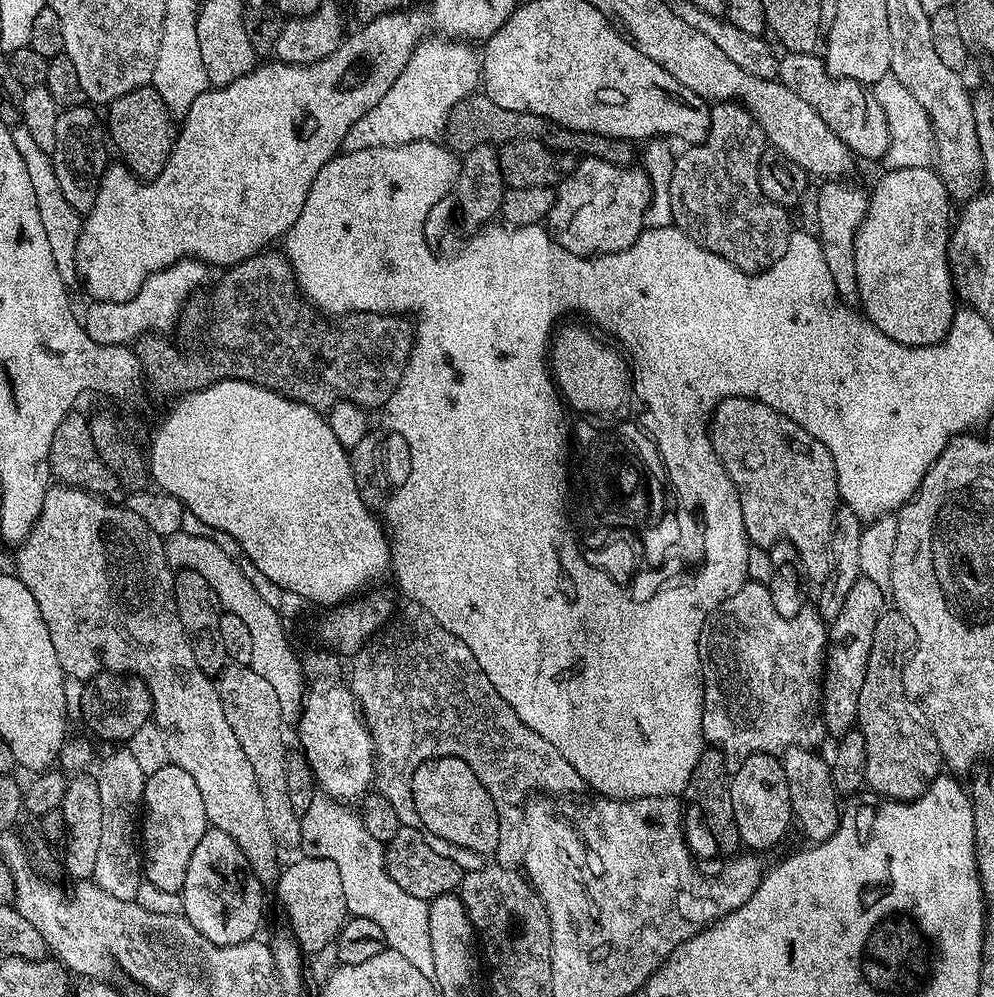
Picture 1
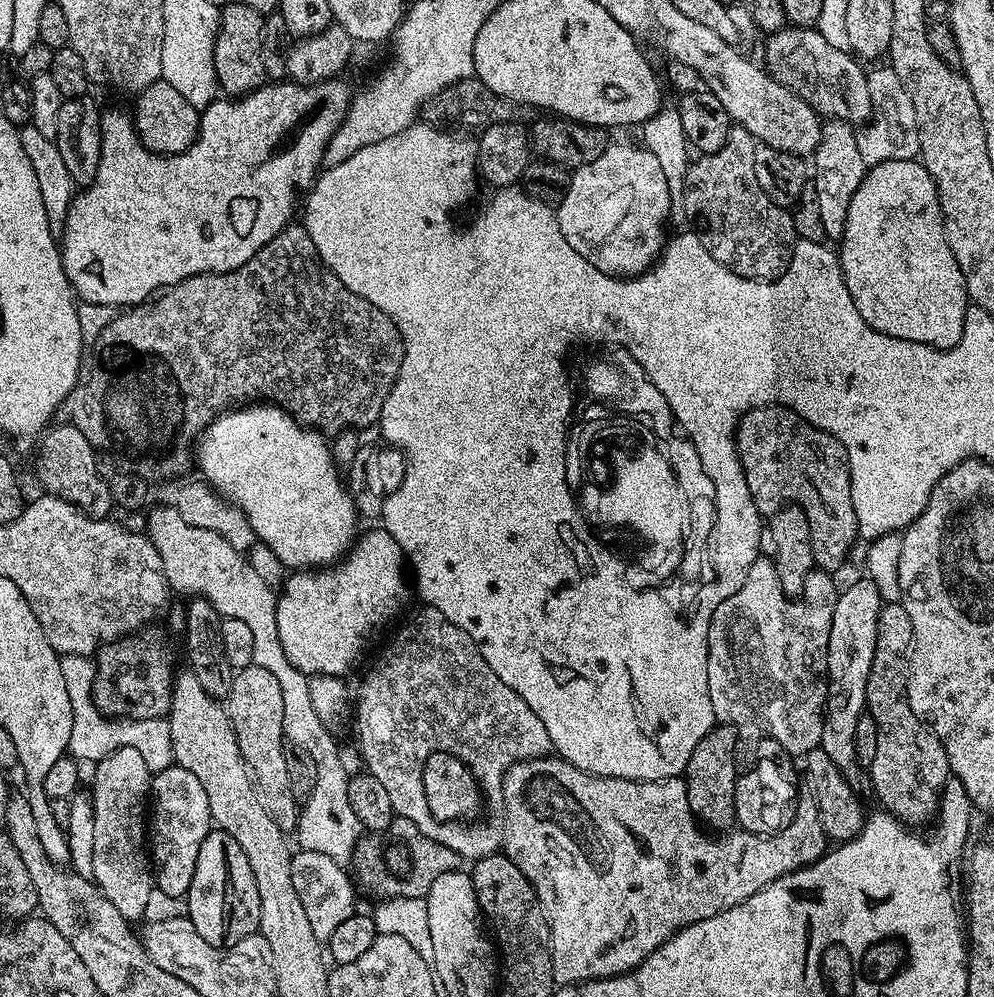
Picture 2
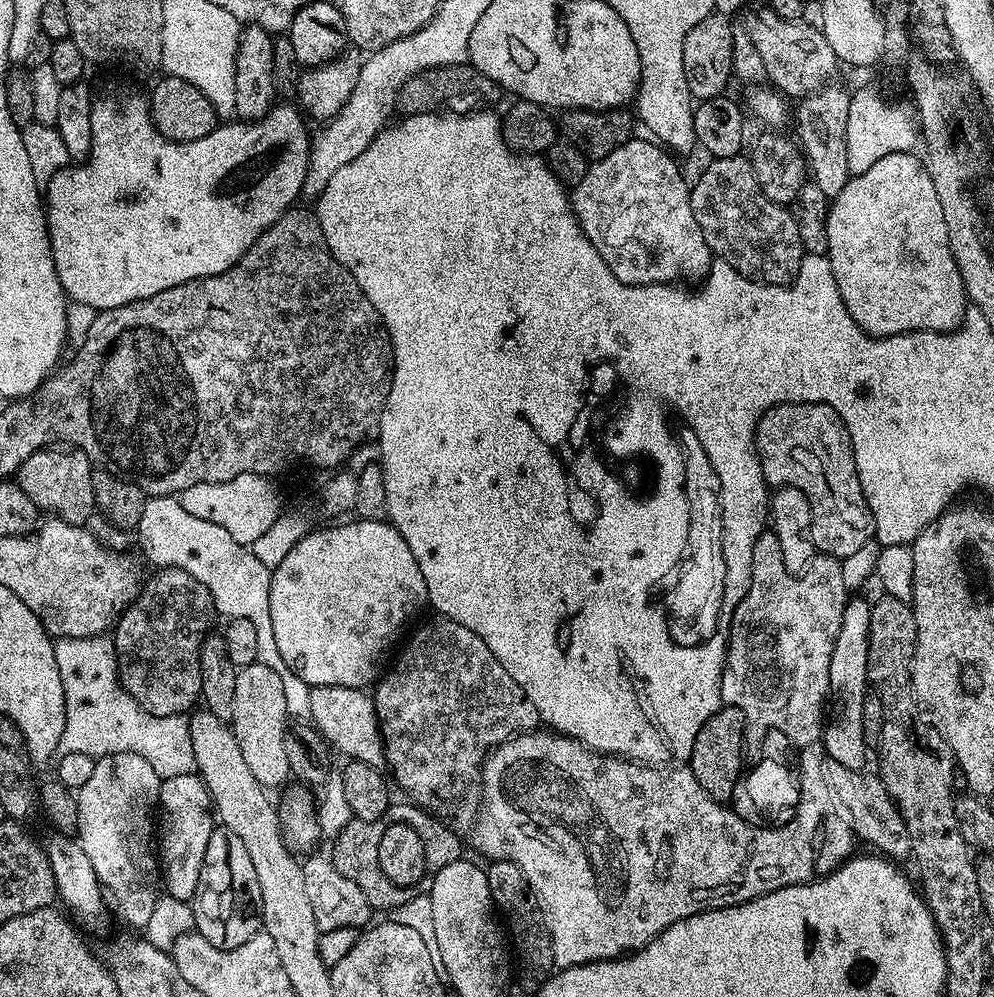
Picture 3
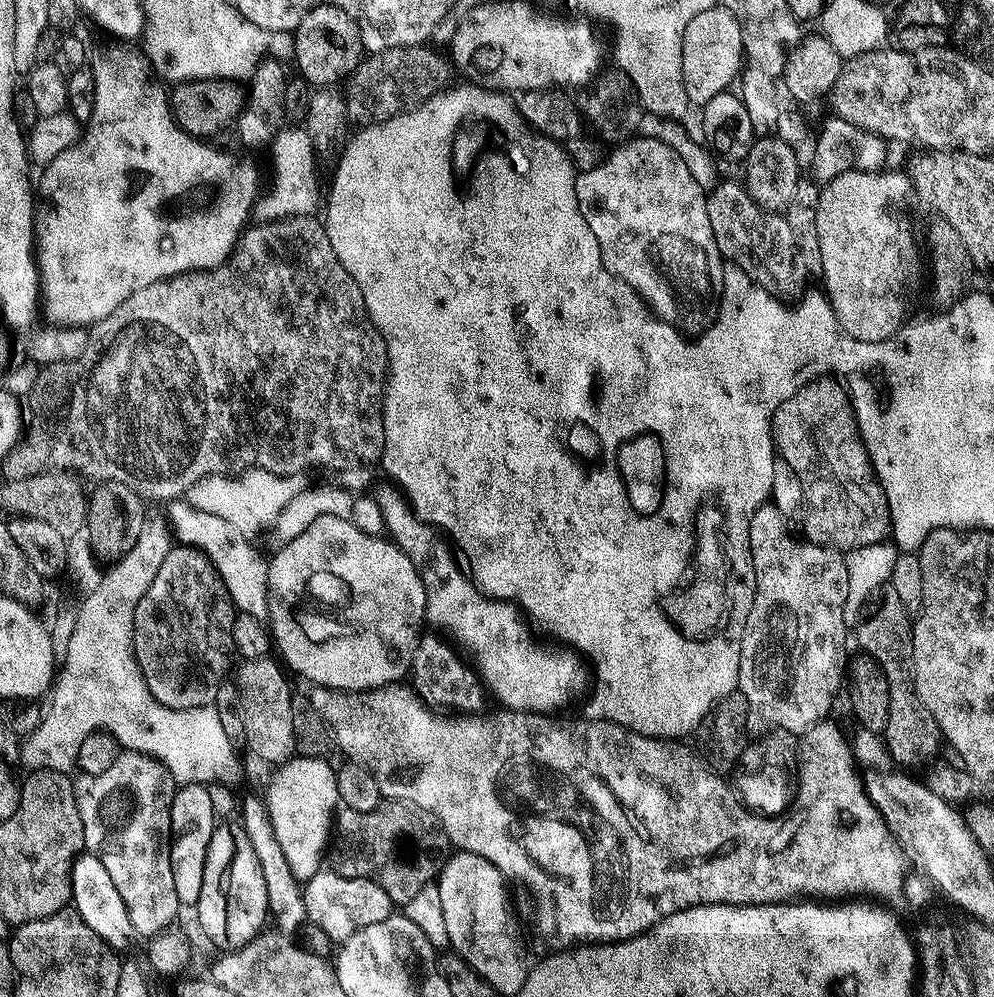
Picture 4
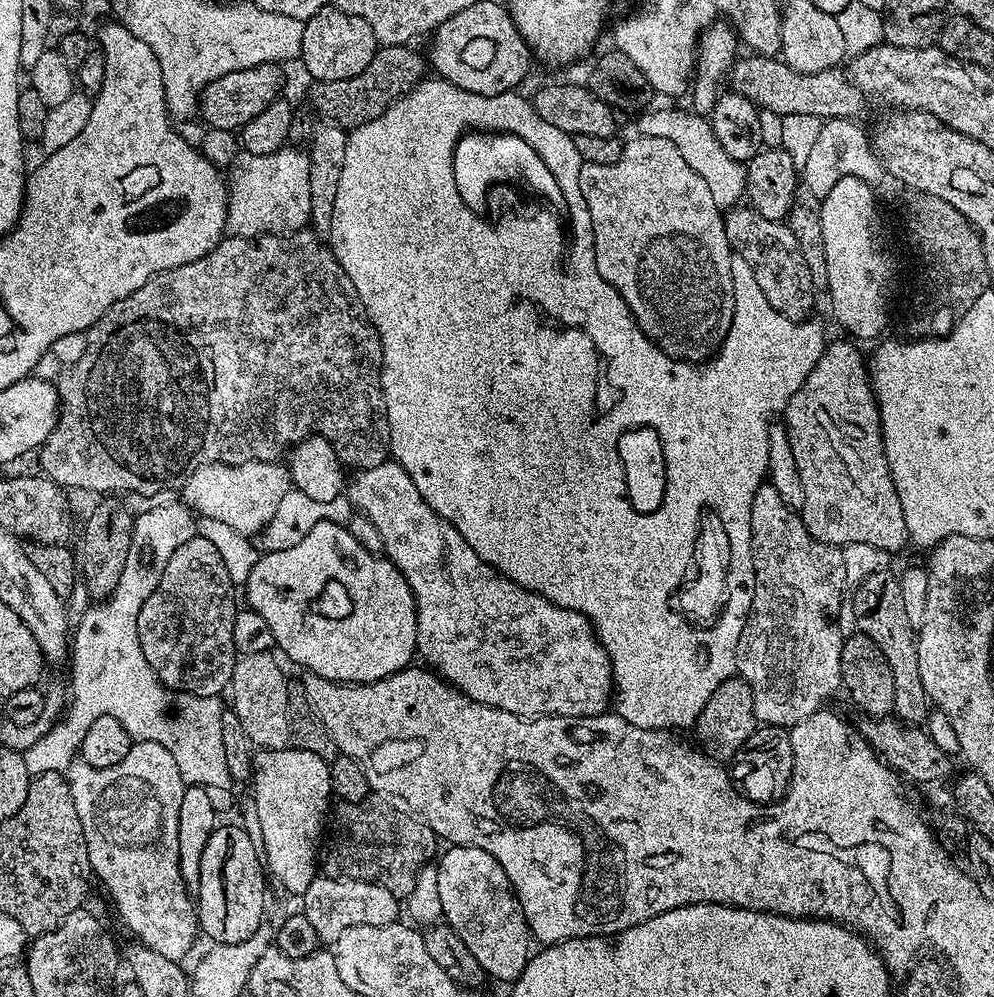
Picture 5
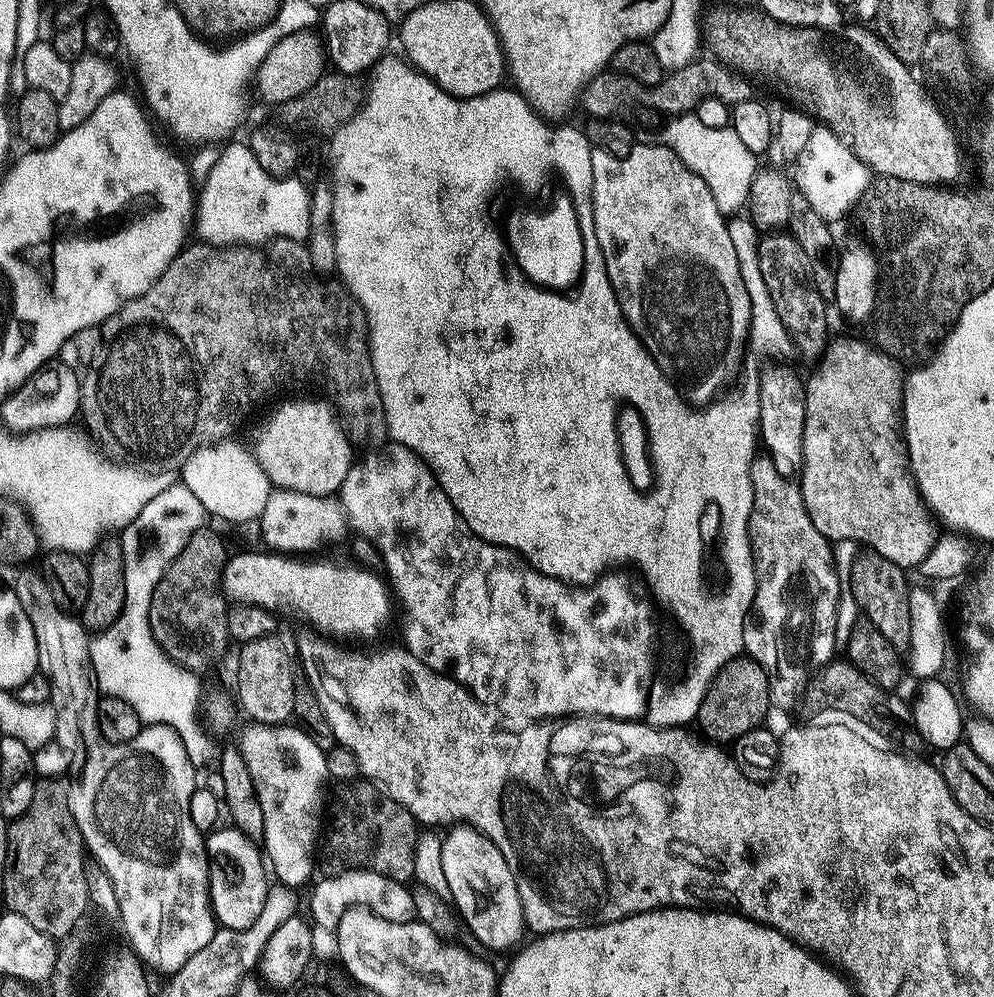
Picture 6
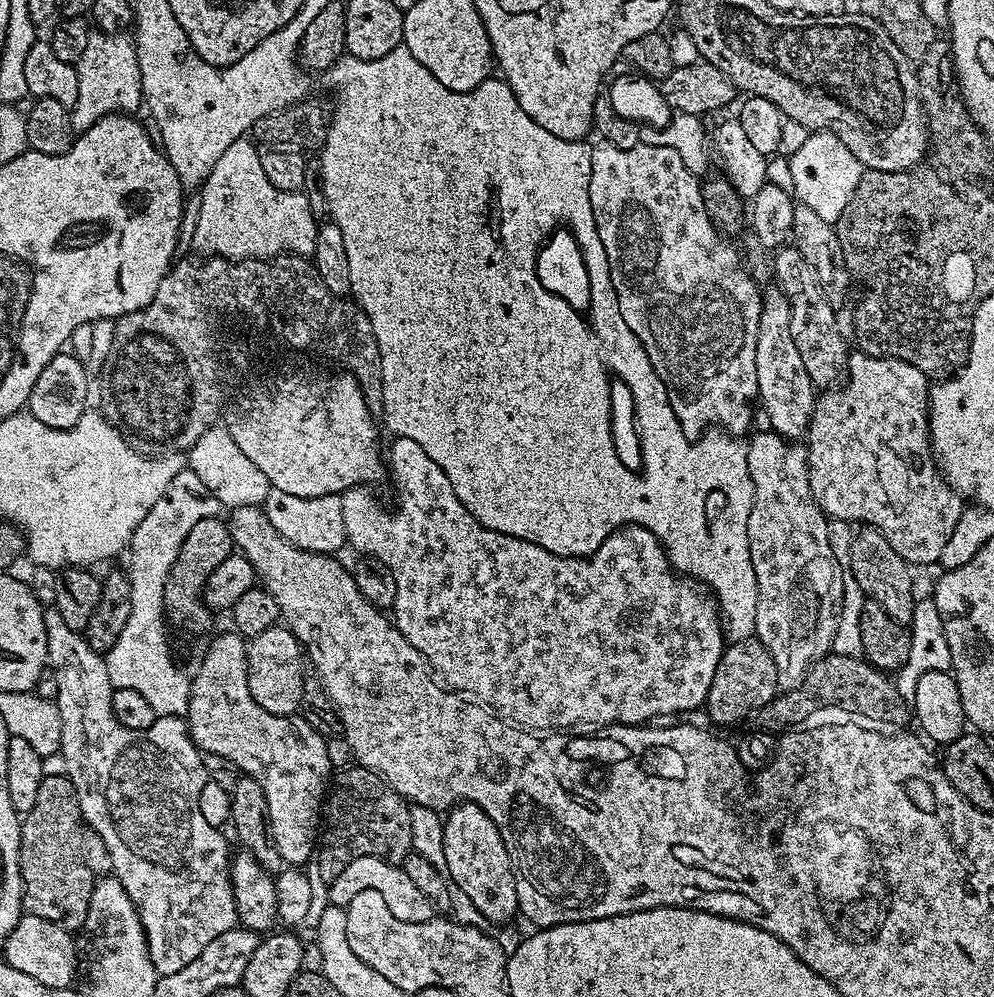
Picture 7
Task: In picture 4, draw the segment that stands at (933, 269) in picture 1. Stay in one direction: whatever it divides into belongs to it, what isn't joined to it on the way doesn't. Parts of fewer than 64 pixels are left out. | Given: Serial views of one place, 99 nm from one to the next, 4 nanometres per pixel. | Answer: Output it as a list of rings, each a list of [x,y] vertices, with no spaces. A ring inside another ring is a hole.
[[[888,171],[843,172],[842,174],[831,177],[820,190],[820,197],[818,198],[818,222],[816,223],[816,229],[818,230],[818,248],[822,250],[822,270],[819,275],[824,279],[822,288],[828,297],[828,301],[832,304],[832,309],[838,318],[840,327],[844,329],[846,335],[854,337],[855,340],[874,342],[875,344],[883,340],[893,339],[899,333],[900,329],[904,327],[906,321],[909,319],[908,311],[912,308],[912,295],[915,294],[916,287],[919,286],[920,279],[924,276],[924,268],[926,272],[925,261],[924,264],[920,261],[920,248],[916,245],[915,234],[912,233],[912,220],[908,217],[908,199],[913,199],[914,184],[907,171]]]

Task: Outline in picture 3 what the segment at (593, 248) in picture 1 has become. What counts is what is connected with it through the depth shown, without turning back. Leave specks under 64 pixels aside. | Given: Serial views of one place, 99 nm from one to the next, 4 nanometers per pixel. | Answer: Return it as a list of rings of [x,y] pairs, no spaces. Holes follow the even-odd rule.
[[[633,138],[627,140],[622,146],[618,146],[618,150],[606,154],[606,158],[595,161],[589,167],[586,176],[571,189],[570,207],[576,216],[576,221],[580,223],[580,228],[586,234],[586,238],[590,238],[594,250],[598,250],[598,254],[606,262],[609,270],[624,284],[676,284],[677,282],[688,282],[684,280],[703,281],[712,266],[714,259],[712,251],[706,238],[702,238],[702,230],[698,230],[698,221],[694,218],[694,210],[690,206],[692,189],[689,181],[684,181],[684,176],[680,173],[675,159],[677,160],[677,157],[671,151],[661,147],[659,143],[653,142],[651,139],[638,140]]]

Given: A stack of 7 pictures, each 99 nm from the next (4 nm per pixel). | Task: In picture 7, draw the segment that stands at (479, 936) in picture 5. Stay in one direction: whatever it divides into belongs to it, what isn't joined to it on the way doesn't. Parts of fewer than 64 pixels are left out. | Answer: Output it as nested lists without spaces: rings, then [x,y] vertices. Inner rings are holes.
[[[461,802],[451,809],[443,817],[444,825],[444,850],[446,866],[448,867],[447,877],[458,884],[462,890],[474,902],[474,906],[483,916],[485,921],[493,920],[500,924],[508,920],[518,912],[518,894],[516,893],[516,874],[514,861],[510,851],[510,845],[504,841],[498,826],[489,818],[476,804]]]

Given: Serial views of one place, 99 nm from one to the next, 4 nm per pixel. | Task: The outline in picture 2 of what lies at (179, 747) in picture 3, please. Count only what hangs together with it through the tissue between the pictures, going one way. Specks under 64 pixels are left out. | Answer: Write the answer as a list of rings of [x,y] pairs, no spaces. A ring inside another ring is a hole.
[[[60,656],[62,678],[66,678],[66,694],[69,695],[71,712],[74,714],[73,729],[70,730],[68,743],[69,755],[77,761],[99,762],[122,746],[131,746],[146,758],[148,771],[155,774],[173,764],[172,743],[167,719],[126,720],[106,717],[96,709],[92,698],[92,677],[94,664],[91,659],[82,656]]]

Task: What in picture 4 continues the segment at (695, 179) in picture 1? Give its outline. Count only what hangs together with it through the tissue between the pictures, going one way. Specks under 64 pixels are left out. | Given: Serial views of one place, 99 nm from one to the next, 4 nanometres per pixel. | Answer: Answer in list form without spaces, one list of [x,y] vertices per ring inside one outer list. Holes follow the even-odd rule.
[[[721,179],[707,193],[708,213],[710,214],[710,230],[714,230],[714,242],[718,242],[718,250],[725,261],[737,264],[740,269],[754,280],[758,287],[785,302],[795,302],[804,295],[806,273],[804,263],[798,250],[798,242],[794,242],[794,230],[790,230],[787,215],[770,212],[758,207],[743,183]]]

